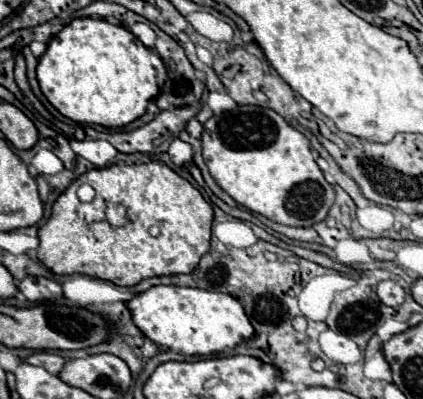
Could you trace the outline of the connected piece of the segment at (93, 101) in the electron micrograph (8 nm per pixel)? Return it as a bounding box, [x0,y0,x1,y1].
[38,17,166,127]

